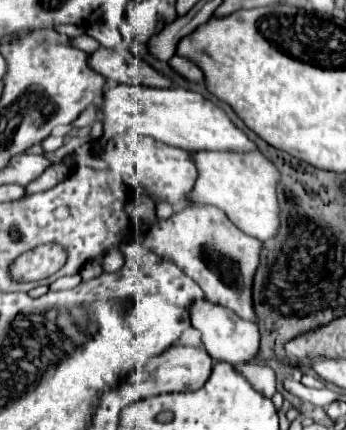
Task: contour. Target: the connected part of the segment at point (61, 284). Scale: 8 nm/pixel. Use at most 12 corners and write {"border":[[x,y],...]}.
{"border":[[78,273],[72,277],[60,277],[50,283],[52,291],[72,289],[82,277]]}

